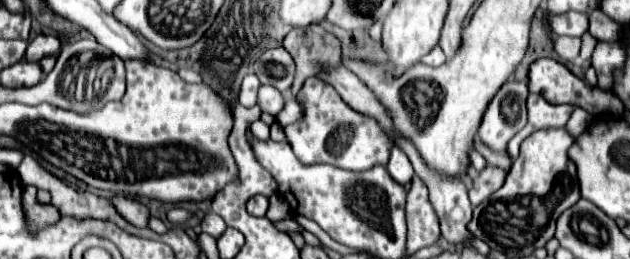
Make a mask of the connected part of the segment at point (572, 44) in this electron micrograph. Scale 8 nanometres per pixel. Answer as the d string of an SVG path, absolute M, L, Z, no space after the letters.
M556 37L556 51L558 55L562 55L566 60L574 60L580 53L580 45L582 39L576 37Z

